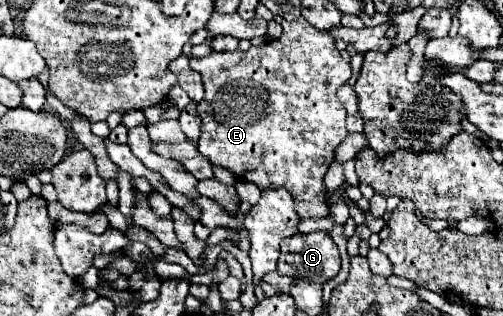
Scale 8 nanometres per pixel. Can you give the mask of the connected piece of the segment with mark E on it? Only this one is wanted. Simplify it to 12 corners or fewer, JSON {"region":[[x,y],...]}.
{"region":[[306,19],[192,57],[198,151],[328,217],[350,79]]}

